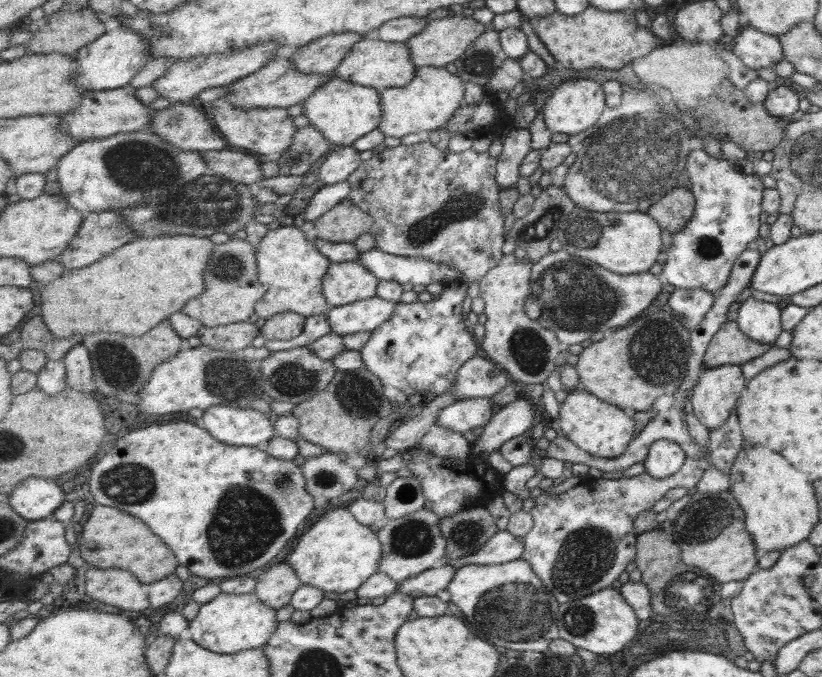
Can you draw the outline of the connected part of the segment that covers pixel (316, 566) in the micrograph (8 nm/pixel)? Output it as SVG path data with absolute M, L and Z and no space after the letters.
M350 508L325 514L300 539L296 550L286 560L297 570L304 585L317 586L328 592L357 591L371 576L381 570L383 539L370 526L360 522Z

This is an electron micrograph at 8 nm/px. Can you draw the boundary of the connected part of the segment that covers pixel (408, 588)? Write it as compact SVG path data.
M448 564L427 570L426 573L419 574L418 577L403 581L399 592L416 597L436 596L440 590L447 590L454 582L458 571L458 568Z

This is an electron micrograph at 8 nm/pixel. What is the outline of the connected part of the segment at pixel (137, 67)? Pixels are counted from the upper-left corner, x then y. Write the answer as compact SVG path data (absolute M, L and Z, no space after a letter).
M119 26L82 48L76 60L79 72L75 81L87 90L114 90L128 86L153 58L151 44L133 28Z

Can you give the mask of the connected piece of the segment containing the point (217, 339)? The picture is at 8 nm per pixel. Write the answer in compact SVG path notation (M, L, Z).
M250 321L227 324L226 326L203 326L199 337L203 345L216 350L243 353L249 347L254 347L254 340L260 336L262 328Z

